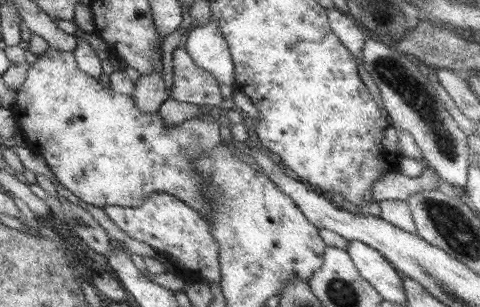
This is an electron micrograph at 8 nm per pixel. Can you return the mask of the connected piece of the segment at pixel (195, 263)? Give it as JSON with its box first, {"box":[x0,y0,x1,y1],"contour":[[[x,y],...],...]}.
{"box":[103,193,221,284],"contour":[[[154,193],[137,208],[107,205],[103,211],[113,223],[130,238],[145,242],[157,252],[168,254],[177,261],[183,279],[202,281],[205,284],[220,284],[221,273],[218,261],[218,244],[210,235],[210,224],[198,213],[188,207],[185,202],[168,193]]]}

